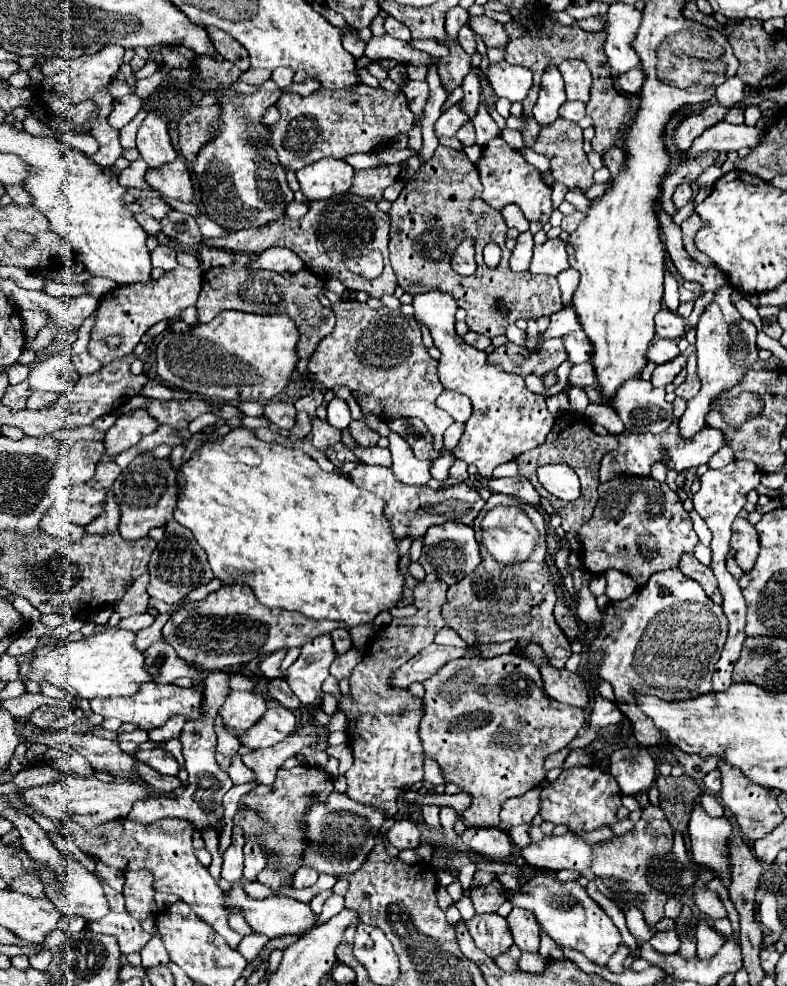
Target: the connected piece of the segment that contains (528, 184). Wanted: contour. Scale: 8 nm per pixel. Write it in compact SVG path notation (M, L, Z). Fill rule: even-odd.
M501 137L491 139L485 147L483 153L479 157L479 161L475 163L477 171L479 171L479 181L483 185L483 193L479 195L489 207L501 211L505 205L517 205L527 221L539 221L539 223L547 223L549 215L551 215L551 187L545 185L541 173L525 161L525 157L521 155L521 151L511 149Z

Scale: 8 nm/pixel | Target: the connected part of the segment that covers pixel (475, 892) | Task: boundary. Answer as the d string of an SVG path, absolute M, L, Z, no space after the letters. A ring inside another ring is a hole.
M493 881L487 887L473 887L469 897L473 901L475 913L495 913L499 909L499 905L503 903L503 893L499 893L499 889L503 889L503 885L499 881Z

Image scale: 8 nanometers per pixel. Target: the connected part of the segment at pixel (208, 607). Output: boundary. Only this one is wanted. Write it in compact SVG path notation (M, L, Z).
M223 585L219 591L215 591L215 593L211 593L209 597L205 597L203 601L195 601L195 603L187 603L183 609L179 609L177 613L173 613L171 615L171 619L165 623L165 627L163 627L163 639L177 651L177 655L181 657L181 659L185 659L187 663L191 663L193 667L197 667L197 669L201 669L201 671L223 671L223 669L237 669L237 667L245 667L245 665L249 665L249 661L257 661L257 659L263 659L263 657L267 657L269 653L273 653L273 651L279 651L279 649L289 649L289 647L303 647L307 641L311 641L311 639L315 639L315 637L319 637L319 635L323 635L323 633L331 633L333 629L337 629L337 627L345 627L345 625L339 625L339 621L311 621L309 617L303 617L301 613L295 613L295 611L285 611L285 609L267 609L265 605L261 605L259 601L257 601L257 597L253 595L253 591L251 591L251 587L249 585Z

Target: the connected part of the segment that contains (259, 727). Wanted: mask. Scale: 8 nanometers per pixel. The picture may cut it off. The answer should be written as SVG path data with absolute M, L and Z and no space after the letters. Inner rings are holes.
M271 707L267 709L265 717L257 721L255 727L251 727L243 735L243 745L249 749L261 749L261 747L271 747L279 741L283 741L287 735L295 733L297 729L297 719L295 715L285 709L285 707Z

